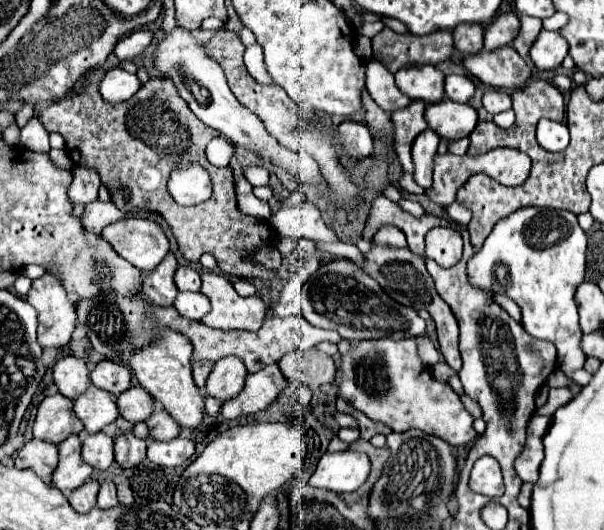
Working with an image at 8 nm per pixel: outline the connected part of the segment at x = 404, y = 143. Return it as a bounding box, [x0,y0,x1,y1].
[392,101,428,173]

